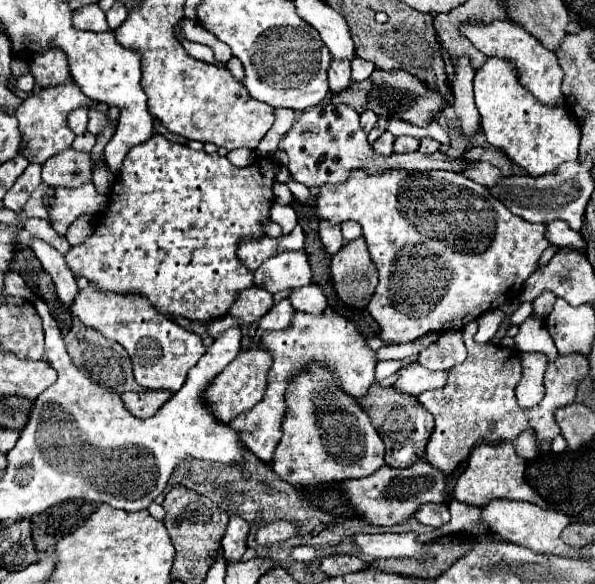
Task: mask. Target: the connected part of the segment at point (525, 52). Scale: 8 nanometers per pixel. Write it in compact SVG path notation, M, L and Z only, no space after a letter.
M492 22L488 26L462 26L462 34L486 56L512 60L520 70L520 82L536 96L538 102L546 106L558 106L564 100L562 88L560 88L564 72L558 64L558 56L546 50L544 46L540 46L540 42L532 34L528 34L522 26L512 22Z

